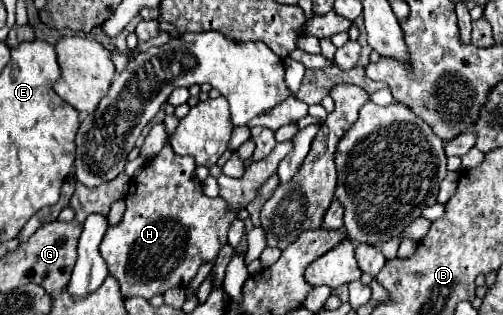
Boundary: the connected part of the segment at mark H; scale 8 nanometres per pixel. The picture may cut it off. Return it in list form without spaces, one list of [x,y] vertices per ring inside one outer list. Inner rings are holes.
[[[166,142],[162,152],[156,158],[148,160],[142,174],[130,182],[130,190],[124,198],[124,218],[116,226],[108,226],[106,236],[100,244],[100,256],[106,260],[110,276],[118,280],[124,298],[152,298],[156,294],[164,294],[170,288],[186,288],[196,276],[198,266],[206,260],[216,260],[218,250],[228,242],[226,232],[230,222],[236,220],[238,210],[228,212],[224,200],[204,196],[200,180],[194,178],[194,168],[196,164],[192,162],[192,158],[178,156]]]

